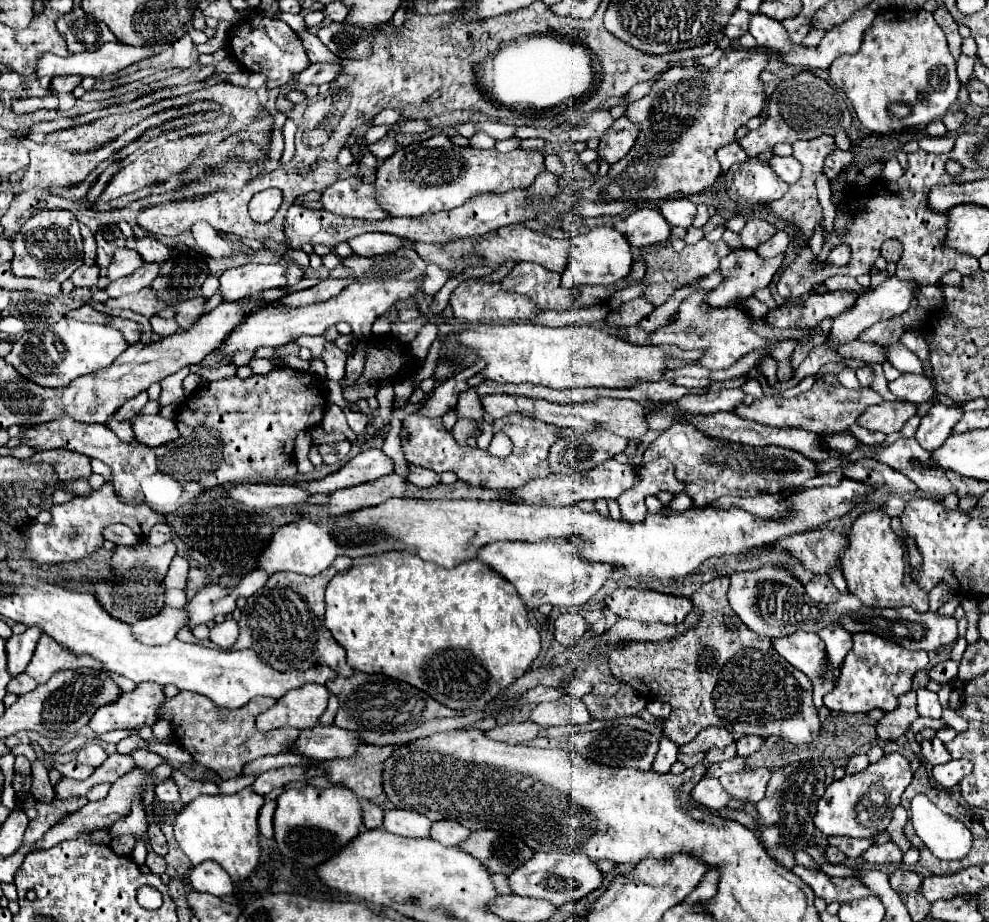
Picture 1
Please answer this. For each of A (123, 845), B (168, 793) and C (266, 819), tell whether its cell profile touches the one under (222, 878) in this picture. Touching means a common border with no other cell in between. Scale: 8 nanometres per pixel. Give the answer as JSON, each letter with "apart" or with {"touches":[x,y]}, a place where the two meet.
{"A":"apart","B":"apart","C":"apart"}

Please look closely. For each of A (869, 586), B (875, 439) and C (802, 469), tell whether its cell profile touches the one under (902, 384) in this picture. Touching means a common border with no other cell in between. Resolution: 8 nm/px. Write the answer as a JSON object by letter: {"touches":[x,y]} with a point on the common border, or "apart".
{"A":"apart","B":"apart","C":"apart"}

